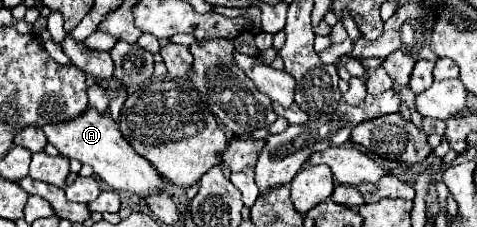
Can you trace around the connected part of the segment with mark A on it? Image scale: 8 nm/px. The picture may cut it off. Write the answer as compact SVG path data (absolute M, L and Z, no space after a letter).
M93 107L85 109L79 117L71 121L57 123L57 125L45 125L43 131L47 135L47 141L55 145L63 157L77 159L83 165L91 165L95 169L95 175L99 175L113 189L127 189L127 191L137 193L139 197L145 197L151 191L167 185L163 177L155 173L155 167L151 167L147 159L139 157L135 149L131 149L131 145L123 139L119 131L119 123L113 121L109 115L99 113Z

